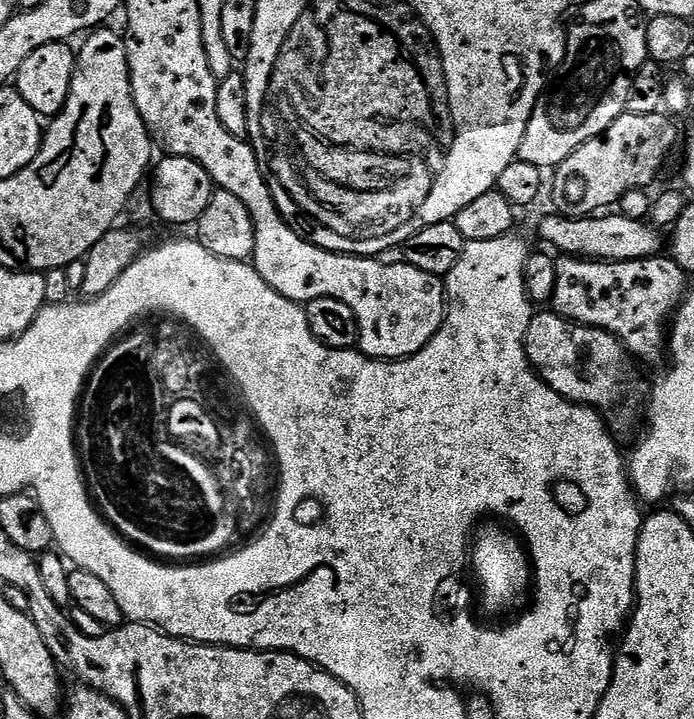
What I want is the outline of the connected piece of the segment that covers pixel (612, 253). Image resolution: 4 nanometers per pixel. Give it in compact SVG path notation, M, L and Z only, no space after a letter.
M600 214L597 216L580 216L564 218L562 216L548 216L540 224L538 230L541 236L556 249L564 252L570 258L594 259L607 263L624 263L626 261L647 260L661 255L661 233L643 219L631 217L627 214L620 216L608 216L612 214Z

